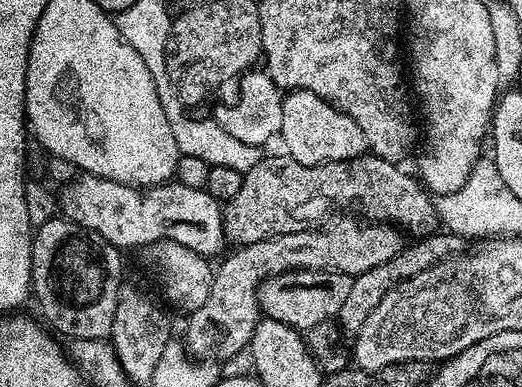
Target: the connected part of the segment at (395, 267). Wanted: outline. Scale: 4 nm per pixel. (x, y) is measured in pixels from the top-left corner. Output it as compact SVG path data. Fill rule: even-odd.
M449 232L429 234L413 242L414 244L409 243L394 258L390 258L390 261L374 266L373 270L364 271L362 274L353 277L349 297L342 304L342 310L338 317L339 325L346 332L347 330L350 331L350 334L359 332L375 306L378 306L382 298L395 285L400 284L403 280L408 280L414 274L421 273L422 270L429 269L430 266L436 265L439 261L448 259L452 255L463 253L466 248L465 237Z

